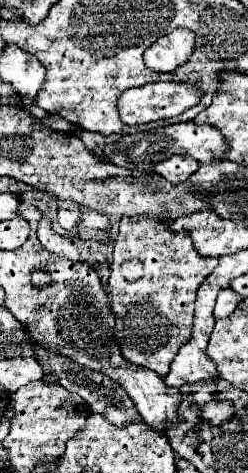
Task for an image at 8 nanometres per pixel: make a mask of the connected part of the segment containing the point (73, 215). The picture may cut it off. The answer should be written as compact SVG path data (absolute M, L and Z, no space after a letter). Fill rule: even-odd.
M59 210L57 221L62 228L73 232L81 222L81 212L79 210Z

